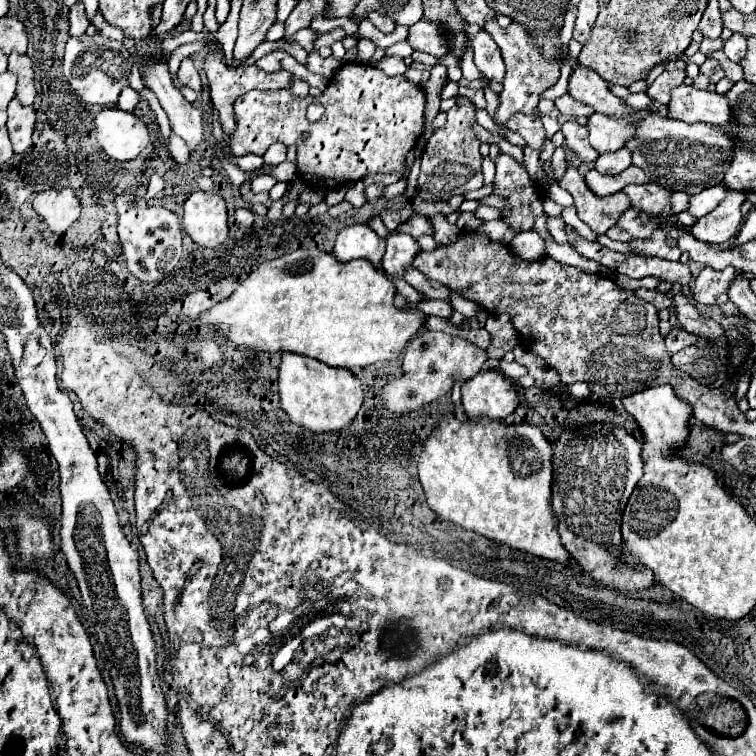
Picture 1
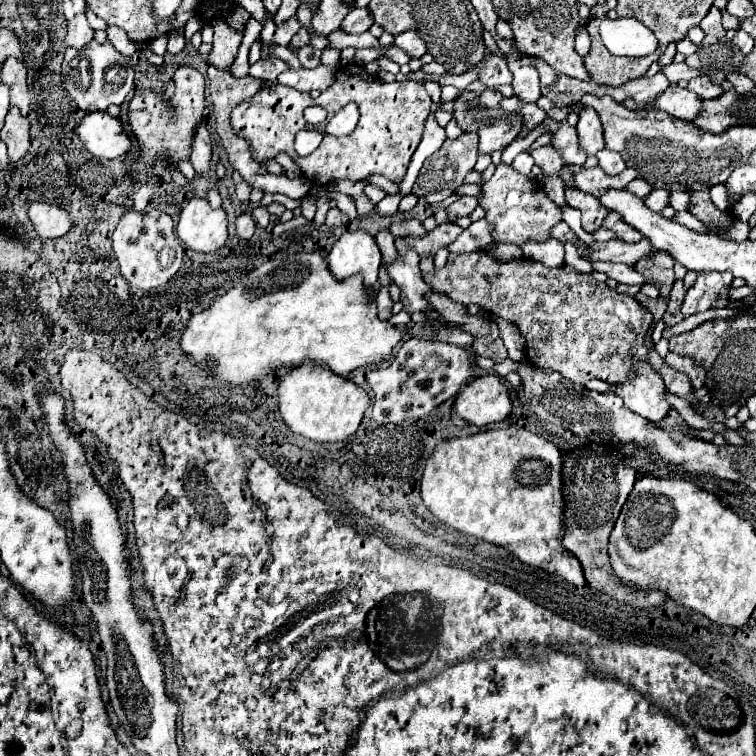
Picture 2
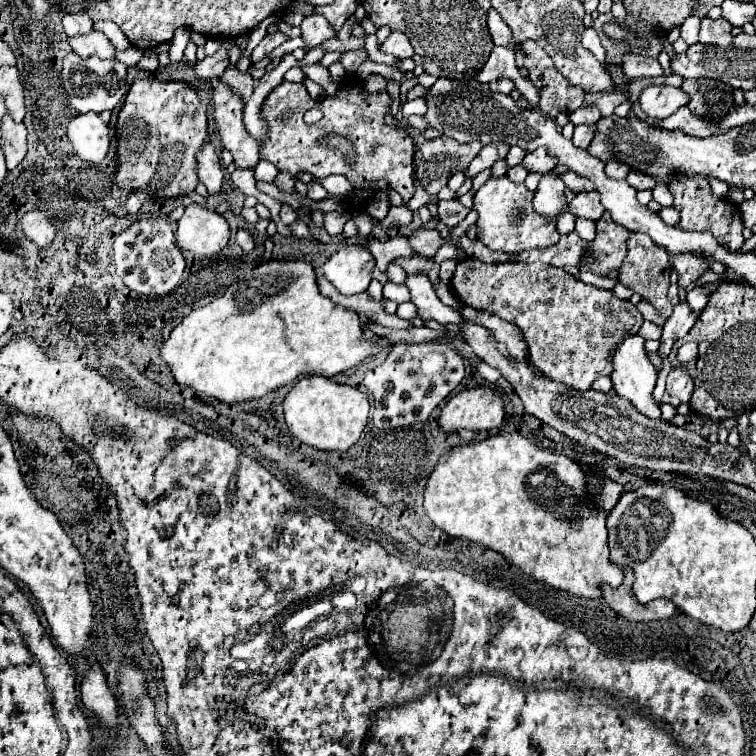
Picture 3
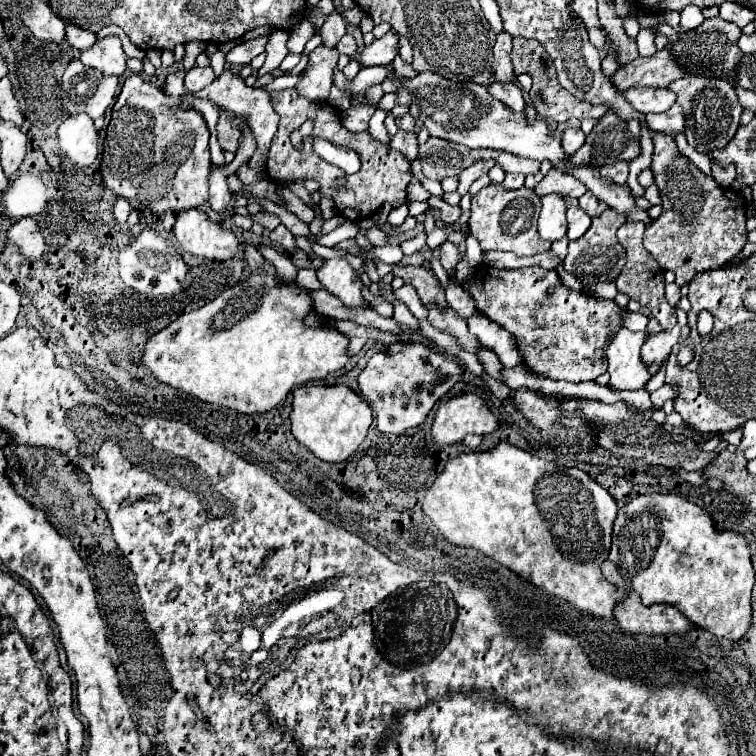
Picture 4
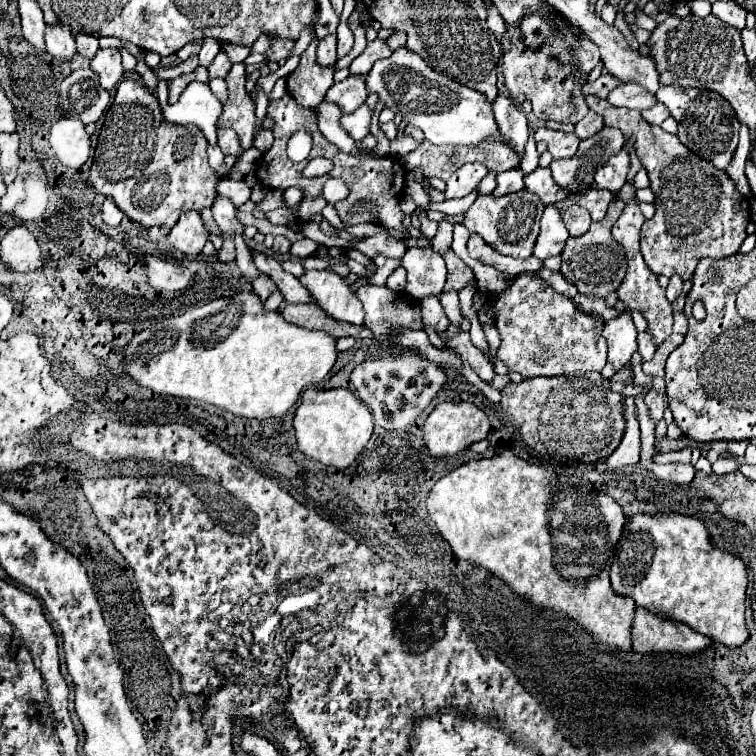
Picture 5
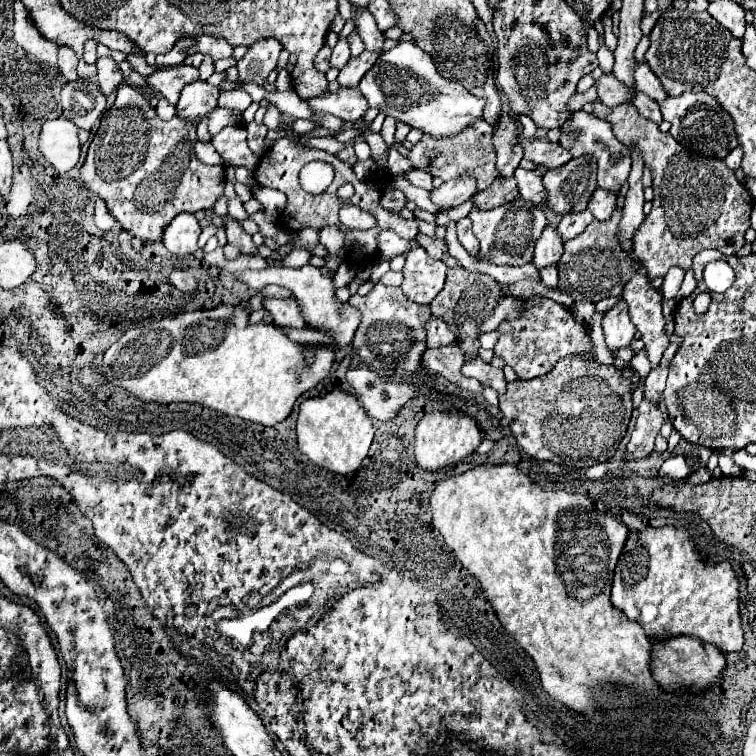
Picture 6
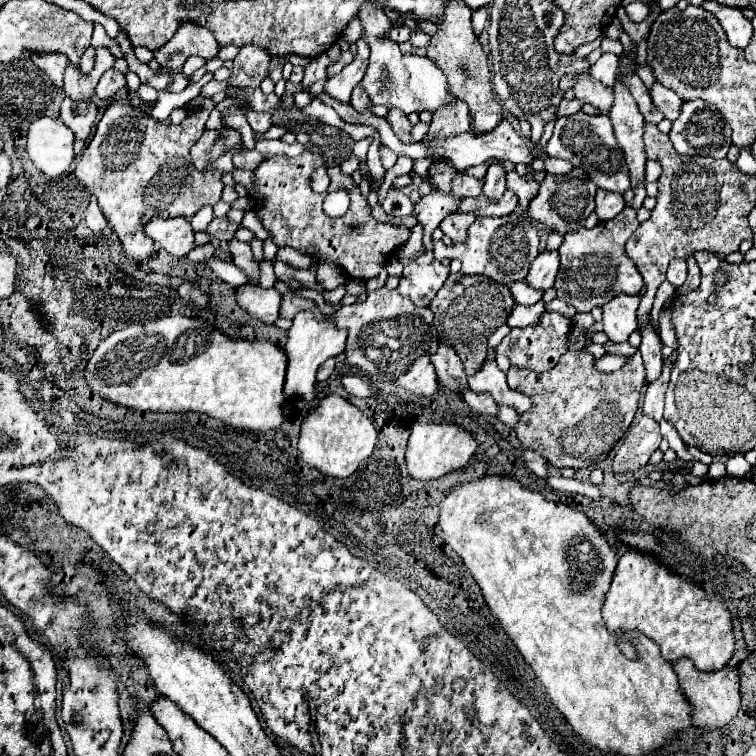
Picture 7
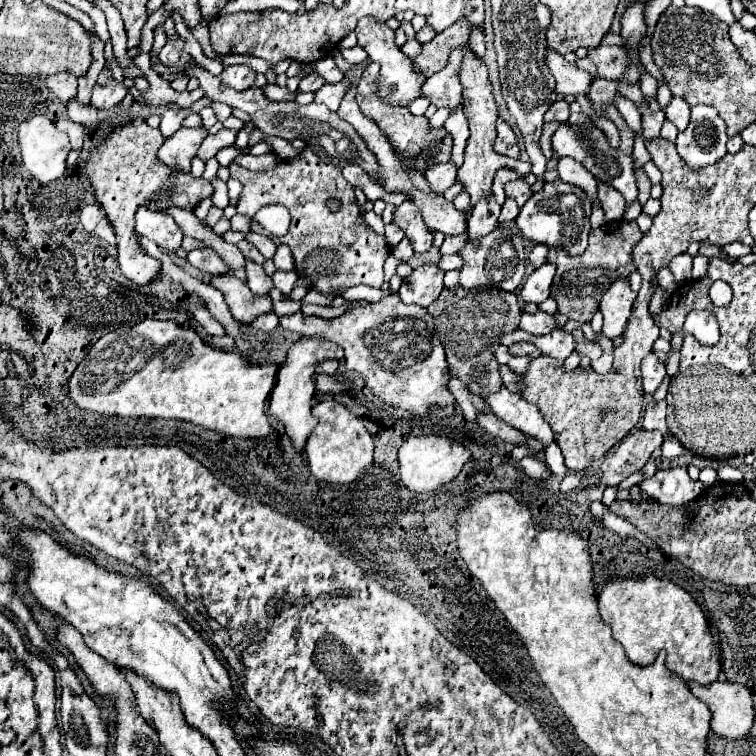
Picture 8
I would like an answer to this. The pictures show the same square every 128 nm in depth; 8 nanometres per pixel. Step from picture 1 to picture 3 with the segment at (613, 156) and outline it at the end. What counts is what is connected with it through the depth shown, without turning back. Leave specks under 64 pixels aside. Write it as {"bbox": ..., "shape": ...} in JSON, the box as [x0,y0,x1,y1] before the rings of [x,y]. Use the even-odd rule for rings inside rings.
{"bbox":[606,160,630,180],"shape":[[[612,160],[612,162],[606,164],[606,174],[612,180],[624,180],[628,176],[628,172],[630,172],[630,168],[626,164],[622,164],[622,162],[614,162]]]}

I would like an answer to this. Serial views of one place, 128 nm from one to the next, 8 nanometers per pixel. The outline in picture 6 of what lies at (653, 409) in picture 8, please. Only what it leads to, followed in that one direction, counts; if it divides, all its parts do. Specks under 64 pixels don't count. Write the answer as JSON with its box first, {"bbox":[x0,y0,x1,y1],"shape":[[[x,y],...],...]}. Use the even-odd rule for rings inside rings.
{"bbox":[644,344,678,404],"shape":[[[670,344],[668,350],[664,352],[664,356],[662,356],[658,368],[652,370],[652,372],[648,374],[648,378],[646,378],[646,382],[644,382],[644,386],[646,386],[646,388],[644,388],[644,398],[646,398],[648,402],[652,402],[652,404],[660,404],[660,400],[662,400],[662,392],[664,392],[668,368],[670,368],[670,362],[672,362],[676,350],[678,350],[678,344]]]}

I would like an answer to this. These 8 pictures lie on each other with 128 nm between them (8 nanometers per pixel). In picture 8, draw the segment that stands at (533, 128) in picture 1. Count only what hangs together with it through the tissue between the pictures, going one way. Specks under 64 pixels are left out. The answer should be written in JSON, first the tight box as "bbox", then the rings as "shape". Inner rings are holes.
{"bbox":[520,264,556,304],"shape":[[[544,264],[538,270],[534,270],[526,278],[526,282],[520,290],[520,298],[524,302],[534,302],[534,304],[544,302],[550,296],[550,284],[552,284],[552,278],[554,278],[554,270],[556,268],[552,264]]]}

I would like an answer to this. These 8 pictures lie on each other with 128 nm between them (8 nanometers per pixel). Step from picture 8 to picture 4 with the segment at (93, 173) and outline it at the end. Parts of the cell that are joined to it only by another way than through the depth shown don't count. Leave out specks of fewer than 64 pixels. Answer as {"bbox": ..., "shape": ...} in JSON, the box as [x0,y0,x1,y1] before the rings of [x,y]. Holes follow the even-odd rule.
{"bbox":[100,74,212,214],"shape":[[[138,74],[124,80],[124,86],[112,106],[112,120],[106,126],[100,174],[102,184],[112,190],[112,194],[122,196],[138,212],[164,214],[166,210],[184,212],[198,208],[208,202],[208,176],[212,172],[210,152],[208,152],[208,128],[204,118],[194,110],[180,110],[180,100],[166,96],[160,88],[152,86]]]}

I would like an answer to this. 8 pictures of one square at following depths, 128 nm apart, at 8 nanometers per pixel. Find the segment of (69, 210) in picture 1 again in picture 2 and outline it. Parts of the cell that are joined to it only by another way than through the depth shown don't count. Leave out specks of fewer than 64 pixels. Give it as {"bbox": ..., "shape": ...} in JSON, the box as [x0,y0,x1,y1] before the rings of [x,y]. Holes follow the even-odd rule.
{"bbox":[28,202,72,240],"shape":[[[32,202],[30,208],[28,208],[28,212],[30,212],[28,214],[30,220],[36,220],[38,234],[40,234],[42,240],[60,238],[72,226],[68,212],[64,212],[58,206],[50,206],[50,204],[44,204],[44,202]]]}

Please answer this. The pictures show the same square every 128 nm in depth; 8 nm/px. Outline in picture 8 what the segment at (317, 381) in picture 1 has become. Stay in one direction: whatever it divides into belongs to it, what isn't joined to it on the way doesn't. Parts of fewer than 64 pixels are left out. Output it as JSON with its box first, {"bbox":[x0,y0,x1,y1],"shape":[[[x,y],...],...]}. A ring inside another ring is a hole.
{"bbox":[304,400,374,484],"shape":[[[330,400],[320,402],[312,408],[312,414],[318,418],[318,426],[306,442],[304,454],[308,460],[308,468],[314,478],[330,482],[330,484],[350,484],[354,482],[370,464],[374,454],[372,436],[366,432],[362,418],[354,416],[346,406]]]}

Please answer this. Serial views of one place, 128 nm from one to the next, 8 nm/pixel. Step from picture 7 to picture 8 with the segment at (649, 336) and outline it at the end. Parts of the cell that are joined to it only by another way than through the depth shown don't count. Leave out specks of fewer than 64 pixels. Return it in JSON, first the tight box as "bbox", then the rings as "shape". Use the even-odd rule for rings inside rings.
{"bbox":[642,354,666,394],"shape":[[[648,354],[648,358],[644,358],[644,364],[642,364],[642,384],[644,384],[644,392],[646,394],[654,394],[662,380],[666,378],[666,366],[652,354]]]}

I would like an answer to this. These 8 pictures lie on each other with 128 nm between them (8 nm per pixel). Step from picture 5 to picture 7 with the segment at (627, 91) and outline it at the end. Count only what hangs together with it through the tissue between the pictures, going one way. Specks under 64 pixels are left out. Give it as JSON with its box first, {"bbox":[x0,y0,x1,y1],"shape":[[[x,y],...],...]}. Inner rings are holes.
{"bbox":[574,72,612,114],"shape":[[[588,72],[574,74],[574,96],[582,102],[590,102],[600,110],[600,114],[608,114],[612,108],[612,90],[594,80]]]}

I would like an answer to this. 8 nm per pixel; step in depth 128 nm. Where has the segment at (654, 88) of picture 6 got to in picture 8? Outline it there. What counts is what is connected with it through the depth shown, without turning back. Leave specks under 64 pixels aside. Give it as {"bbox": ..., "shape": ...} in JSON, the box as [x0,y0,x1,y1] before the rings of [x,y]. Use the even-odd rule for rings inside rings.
{"bbox":[666,98,690,132],"shape":[[[672,98],[672,102],[666,108],[666,118],[682,132],[686,130],[690,122],[690,106],[684,98]]]}

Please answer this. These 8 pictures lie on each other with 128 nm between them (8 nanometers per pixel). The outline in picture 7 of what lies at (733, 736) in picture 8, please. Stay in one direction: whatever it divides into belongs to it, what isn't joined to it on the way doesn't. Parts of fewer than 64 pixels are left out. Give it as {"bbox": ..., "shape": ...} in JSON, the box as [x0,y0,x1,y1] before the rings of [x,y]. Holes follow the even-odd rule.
{"bbox":[674,658,742,730],"shape":[[[682,658],[674,664],[674,670],[678,674],[678,682],[686,698],[694,706],[694,724],[708,728],[708,730],[722,730],[728,726],[742,708],[742,696],[740,696],[740,678],[734,668],[724,668],[718,672],[700,672],[692,666],[688,658]]]}

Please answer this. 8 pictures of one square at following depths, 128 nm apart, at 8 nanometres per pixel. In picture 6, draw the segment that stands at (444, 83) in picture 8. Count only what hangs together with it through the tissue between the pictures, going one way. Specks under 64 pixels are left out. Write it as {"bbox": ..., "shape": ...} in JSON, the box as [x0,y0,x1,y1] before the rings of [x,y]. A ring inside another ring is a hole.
{"bbox":[408,118,496,192],"shape":[[[476,118],[468,128],[464,128],[460,134],[450,134],[442,138],[434,138],[424,134],[420,142],[410,150],[408,158],[414,164],[414,168],[430,172],[432,176],[440,176],[446,180],[456,180],[462,176],[470,176],[476,180],[478,192],[488,188],[496,178],[496,152],[492,144],[492,132],[494,128],[484,122],[482,118]]]}

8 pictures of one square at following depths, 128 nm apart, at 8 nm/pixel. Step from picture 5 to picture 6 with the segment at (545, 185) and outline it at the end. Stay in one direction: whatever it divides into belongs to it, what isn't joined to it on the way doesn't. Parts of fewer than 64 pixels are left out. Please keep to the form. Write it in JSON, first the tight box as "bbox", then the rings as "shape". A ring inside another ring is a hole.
{"bbox":[514,168,546,206],"shape":[[[516,168],[514,172],[514,180],[518,184],[518,190],[520,190],[520,196],[528,202],[532,202],[534,206],[540,206],[544,204],[544,198],[546,198],[546,190],[542,186],[542,178],[538,174],[534,174],[532,170],[522,170],[522,168]]]}

